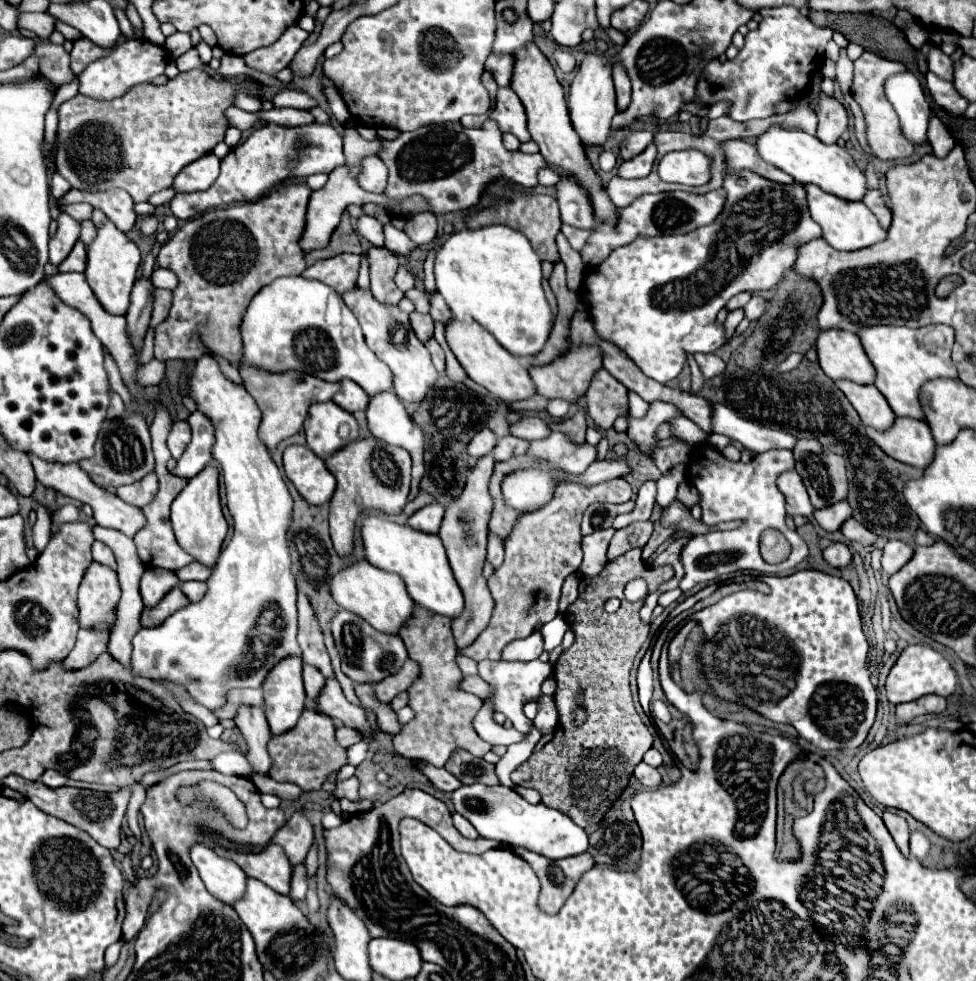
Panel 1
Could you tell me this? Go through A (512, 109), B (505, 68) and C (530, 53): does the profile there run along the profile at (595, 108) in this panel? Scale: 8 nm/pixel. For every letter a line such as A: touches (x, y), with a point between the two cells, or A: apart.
A: apart
B: apart
C: touches (570, 119)

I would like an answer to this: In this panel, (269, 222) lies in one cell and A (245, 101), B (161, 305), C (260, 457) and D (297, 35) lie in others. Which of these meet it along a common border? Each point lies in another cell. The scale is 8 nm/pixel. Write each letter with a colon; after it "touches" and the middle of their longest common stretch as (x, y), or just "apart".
A: apart
B: touches (168, 312)
C: touches (203, 355)
D: apart

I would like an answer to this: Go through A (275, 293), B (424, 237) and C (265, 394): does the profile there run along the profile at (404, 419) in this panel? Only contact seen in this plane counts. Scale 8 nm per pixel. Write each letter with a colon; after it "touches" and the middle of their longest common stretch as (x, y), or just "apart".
A: touches (382, 392)
B: apart
C: apart

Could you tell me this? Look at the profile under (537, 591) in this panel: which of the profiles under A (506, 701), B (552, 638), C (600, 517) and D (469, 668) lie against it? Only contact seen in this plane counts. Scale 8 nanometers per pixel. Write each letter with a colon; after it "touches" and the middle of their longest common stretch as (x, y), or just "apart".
A: touches (489, 659)
B: touches (551, 619)
C: touches (581, 518)
D: touches (468, 657)

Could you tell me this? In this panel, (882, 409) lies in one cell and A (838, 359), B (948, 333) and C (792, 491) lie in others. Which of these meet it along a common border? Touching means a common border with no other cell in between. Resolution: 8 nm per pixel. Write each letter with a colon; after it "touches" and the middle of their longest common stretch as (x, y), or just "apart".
A: touches (854, 381)
B: touches (885, 399)
C: apart

